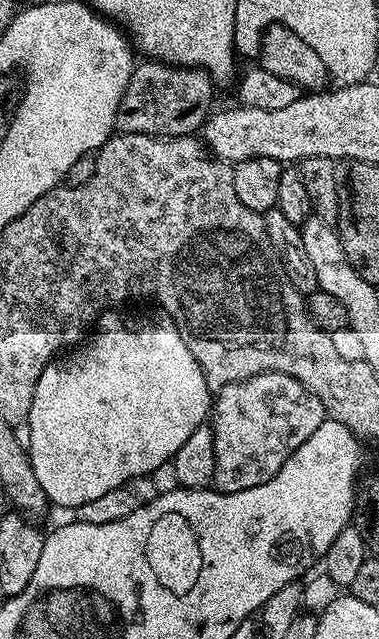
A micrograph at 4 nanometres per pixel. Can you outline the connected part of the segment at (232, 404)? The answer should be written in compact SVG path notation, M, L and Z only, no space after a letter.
M261 371L255 377L244 379L238 383L228 383L216 392L211 403L211 426L215 441L215 473L212 486L223 493L239 493L243 489L255 489L255 485L263 485L263 481L271 481L279 469L283 469L283 461L323 425L327 418L319 397L315 397L298 379L287 373L278 371Z

